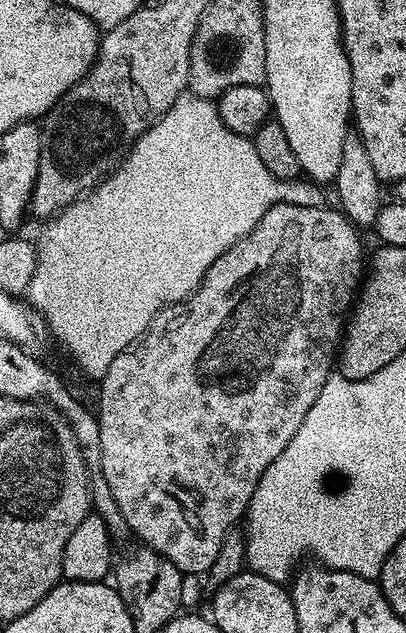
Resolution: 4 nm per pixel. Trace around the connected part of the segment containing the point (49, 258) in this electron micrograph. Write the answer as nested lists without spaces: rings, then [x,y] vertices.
[[[184,92],[164,115],[150,127],[147,132],[134,141],[131,148],[126,152],[125,160],[97,186],[96,189],[82,195],[78,201],[72,201],[69,206],[58,213],[57,216],[48,218],[44,222],[45,230],[41,233],[41,238],[36,238],[37,266],[35,275],[31,275],[31,283],[27,290],[27,301],[32,308],[41,314],[45,321],[48,332],[65,348],[65,353],[93,379],[99,379],[111,367],[111,362],[115,360],[115,355],[119,355],[128,345],[134,345],[140,337],[149,329],[149,325],[159,315],[162,309],[169,305],[174,305],[184,301],[186,297],[192,295],[201,286],[203,275],[219,259],[219,255],[227,252],[231,246],[239,239],[243,239],[267,215],[267,211],[272,205],[298,205],[299,207],[311,207],[312,209],[322,208],[326,204],[325,193],[320,184],[308,179],[298,179],[295,181],[280,181],[267,171],[267,167],[259,160],[259,155],[255,151],[252,140],[243,135],[235,135],[223,123],[219,115],[216,104],[208,97],[200,97],[191,92]]]

